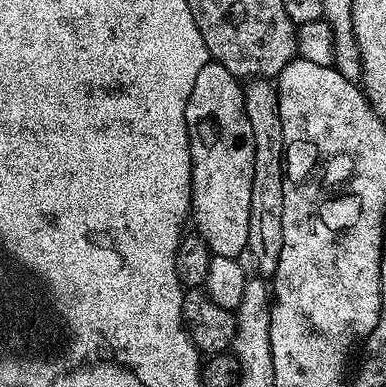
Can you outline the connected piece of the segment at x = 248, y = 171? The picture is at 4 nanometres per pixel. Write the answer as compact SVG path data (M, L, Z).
M207 63L200 67L184 123L190 136L192 155L192 221L198 224L196 233L215 257L241 258L248 246L248 211L252 207L252 123L244 111L244 85L223 65Z

